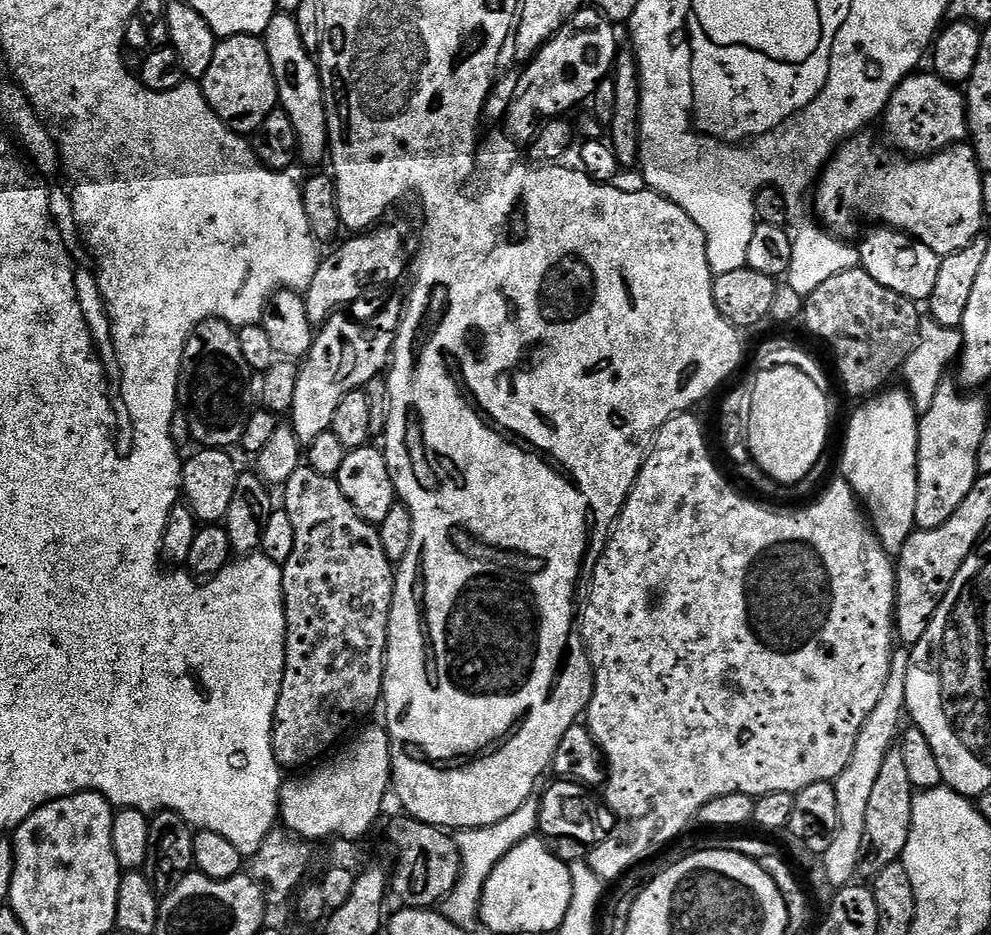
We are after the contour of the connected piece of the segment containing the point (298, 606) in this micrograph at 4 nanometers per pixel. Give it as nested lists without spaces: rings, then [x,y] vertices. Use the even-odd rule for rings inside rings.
[[[301,466],[294,470],[294,474],[290,474],[288,481],[282,485],[282,492],[284,492],[282,510],[286,514],[290,514],[290,523],[294,526],[294,554],[290,554],[290,558],[282,565],[284,570],[282,590],[284,591],[286,638],[284,639],[282,686],[278,694],[276,720],[272,724],[272,749],[274,750],[274,758],[280,764],[281,769],[304,770],[315,765],[321,758],[327,757],[333,751],[331,748],[359,720],[366,719],[375,708],[377,711],[378,705],[381,703],[384,695],[384,656],[388,652],[388,619],[392,609],[392,595],[396,589],[396,574],[390,558],[386,558],[386,550],[382,550],[379,527],[363,520],[358,514],[358,510],[354,510],[354,506],[350,506],[350,498],[346,498],[346,494],[342,494],[342,486],[338,486],[335,476],[318,474],[318,470]]]

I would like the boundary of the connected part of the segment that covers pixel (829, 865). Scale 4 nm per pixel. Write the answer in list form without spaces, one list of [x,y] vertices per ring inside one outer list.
[[[894,670],[886,678],[886,686],[882,686],[882,695],[878,697],[874,710],[870,710],[870,718],[862,722],[862,730],[858,734],[858,742],[854,742],[854,754],[850,754],[846,770],[842,770],[842,774],[834,782],[838,794],[840,825],[838,834],[834,834],[834,842],[830,842],[830,850],[822,853],[826,878],[831,882],[833,889],[846,888],[857,879],[862,830],[866,830],[866,805],[870,803],[870,790],[878,778],[882,758],[886,758],[888,749],[893,747],[894,741],[901,735],[902,725],[905,723],[903,720],[906,720],[905,698],[906,671]]]

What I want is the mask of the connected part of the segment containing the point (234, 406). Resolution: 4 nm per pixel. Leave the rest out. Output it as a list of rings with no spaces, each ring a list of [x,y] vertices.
[[[204,320],[195,333],[189,336],[182,362],[180,363],[180,381],[176,387],[176,398],[179,407],[189,419],[190,434],[193,441],[200,448],[223,448],[232,450],[241,443],[246,434],[250,417],[250,409],[244,401],[244,395],[248,392],[248,384],[244,379],[250,376],[250,369],[246,358],[242,358],[242,342],[240,333],[225,320]]]

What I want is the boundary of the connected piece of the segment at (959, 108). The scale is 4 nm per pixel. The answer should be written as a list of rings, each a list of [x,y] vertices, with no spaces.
[[[917,71],[905,78],[893,90],[888,107],[882,113],[884,128],[893,140],[891,143],[901,153],[911,154],[916,158],[931,156],[934,152],[941,152],[943,148],[950,148],[969,139],[968,102],[965,93],[941,76],[924,71]]]

